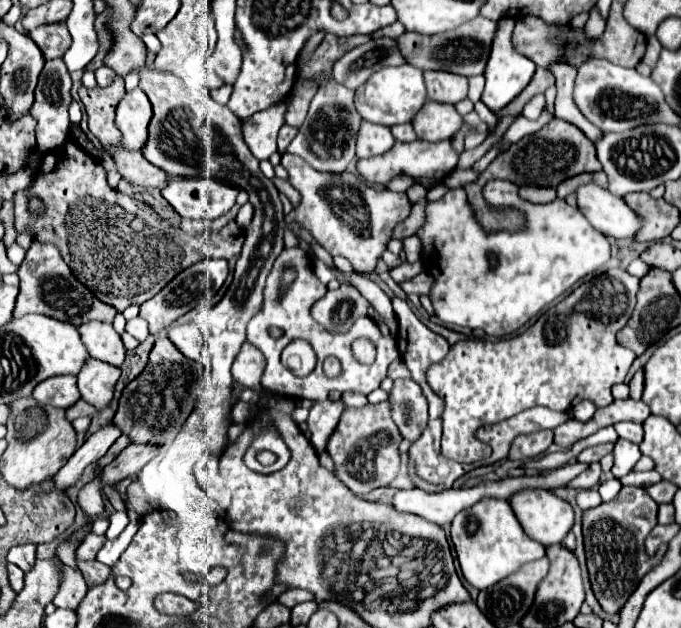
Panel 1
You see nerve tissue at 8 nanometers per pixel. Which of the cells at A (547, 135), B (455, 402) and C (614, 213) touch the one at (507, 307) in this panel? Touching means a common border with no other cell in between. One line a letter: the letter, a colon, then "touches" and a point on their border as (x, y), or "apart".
A: touches (502, 179)
B: touches (504, 336)
C: touches (589, 222)

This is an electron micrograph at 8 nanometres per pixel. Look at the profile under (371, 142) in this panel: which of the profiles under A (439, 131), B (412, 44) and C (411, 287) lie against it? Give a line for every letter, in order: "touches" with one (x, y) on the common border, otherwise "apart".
A: apart
B: apart
C: apart

